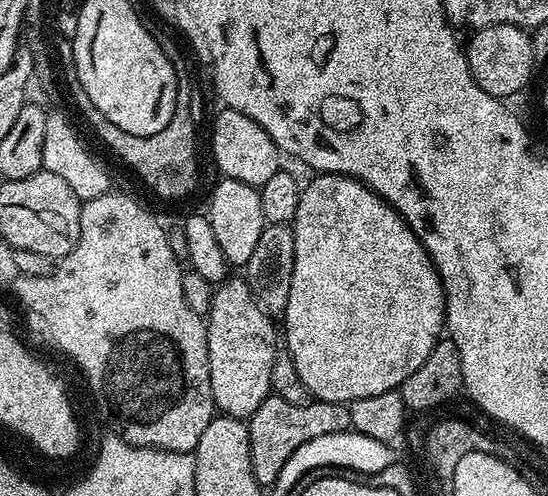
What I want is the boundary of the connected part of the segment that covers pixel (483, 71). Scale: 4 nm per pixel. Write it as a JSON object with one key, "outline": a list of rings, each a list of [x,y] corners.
{"outline":[[[491,25],[477,29],[466,41],[466,56],[476,85],[491,97],[509,99],[520,93],[532,77],[532,39],[519,25]]]}

